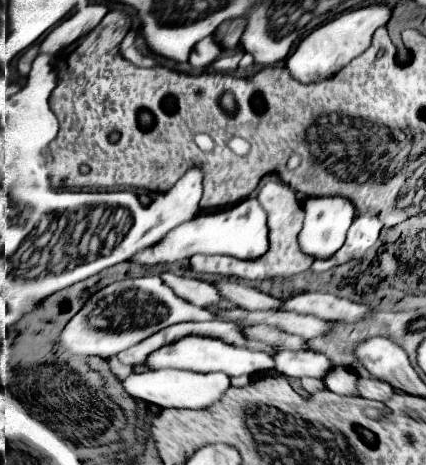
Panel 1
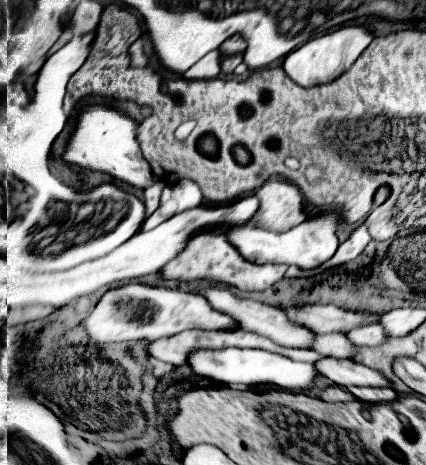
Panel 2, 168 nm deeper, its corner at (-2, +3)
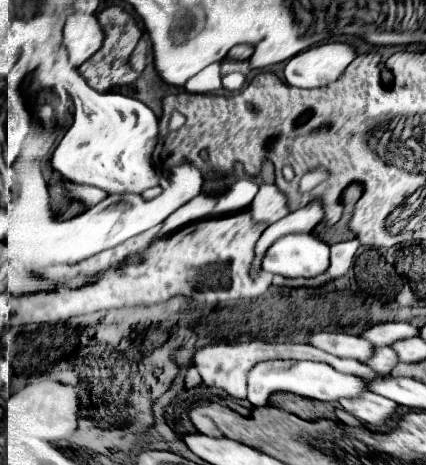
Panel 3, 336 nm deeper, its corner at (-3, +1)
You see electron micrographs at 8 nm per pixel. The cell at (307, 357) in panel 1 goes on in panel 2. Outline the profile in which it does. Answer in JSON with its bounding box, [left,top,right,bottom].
[315,358,389,386]

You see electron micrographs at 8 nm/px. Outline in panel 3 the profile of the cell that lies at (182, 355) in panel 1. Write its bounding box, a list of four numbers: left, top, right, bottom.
[248,360,370,406]

